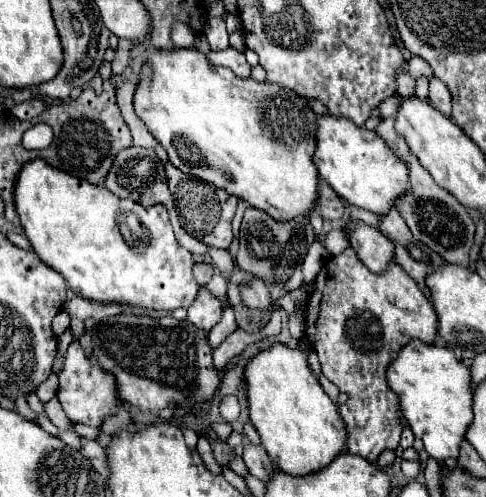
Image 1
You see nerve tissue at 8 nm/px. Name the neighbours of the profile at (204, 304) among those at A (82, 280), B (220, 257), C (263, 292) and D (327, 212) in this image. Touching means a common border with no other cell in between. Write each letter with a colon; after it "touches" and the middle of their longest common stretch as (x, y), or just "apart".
A: touches (194, 298)
B: apart
C: apart
D: apart

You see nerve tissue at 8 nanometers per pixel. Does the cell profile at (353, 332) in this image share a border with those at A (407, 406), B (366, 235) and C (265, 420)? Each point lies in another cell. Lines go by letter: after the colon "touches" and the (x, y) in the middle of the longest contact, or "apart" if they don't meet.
A: touches (394, 360)
B: touches (366, 265)
C: touches (345, 426)

